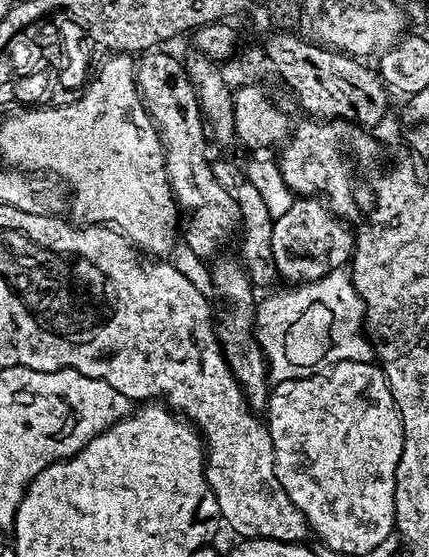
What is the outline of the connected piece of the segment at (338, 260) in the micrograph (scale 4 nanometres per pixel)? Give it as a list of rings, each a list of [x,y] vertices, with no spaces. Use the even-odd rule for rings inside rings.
[[[296,198],[290,210],[273,222],[273,254],[274,264],[281,281],[289,280],[289,285],[300,286],[305,282],[320,282],[331,268],[340,268],[352,258],[354,237],[352,229],[339,216],[333,214],[327,203],[320,198]]]

